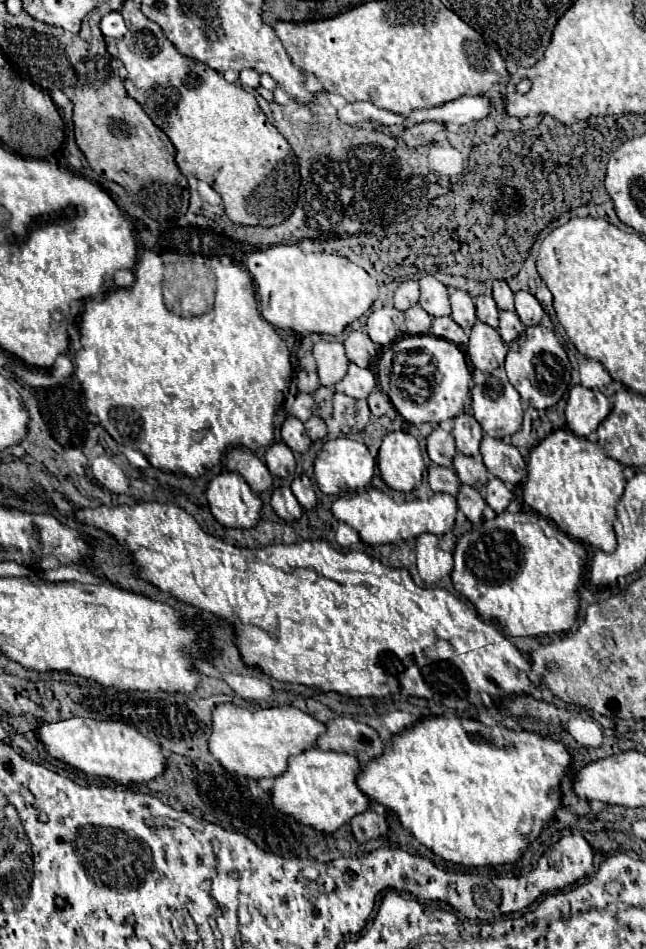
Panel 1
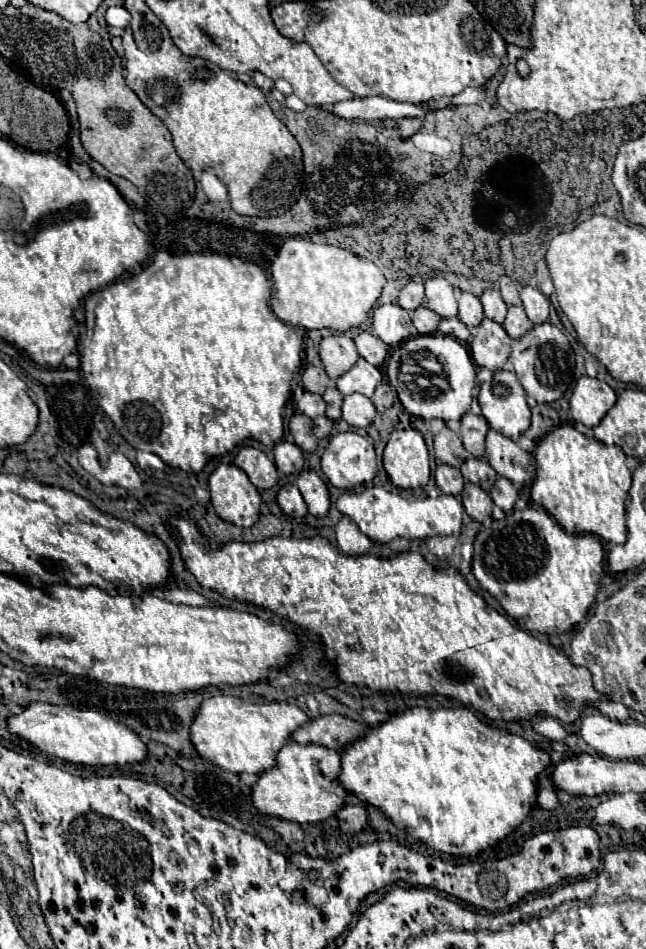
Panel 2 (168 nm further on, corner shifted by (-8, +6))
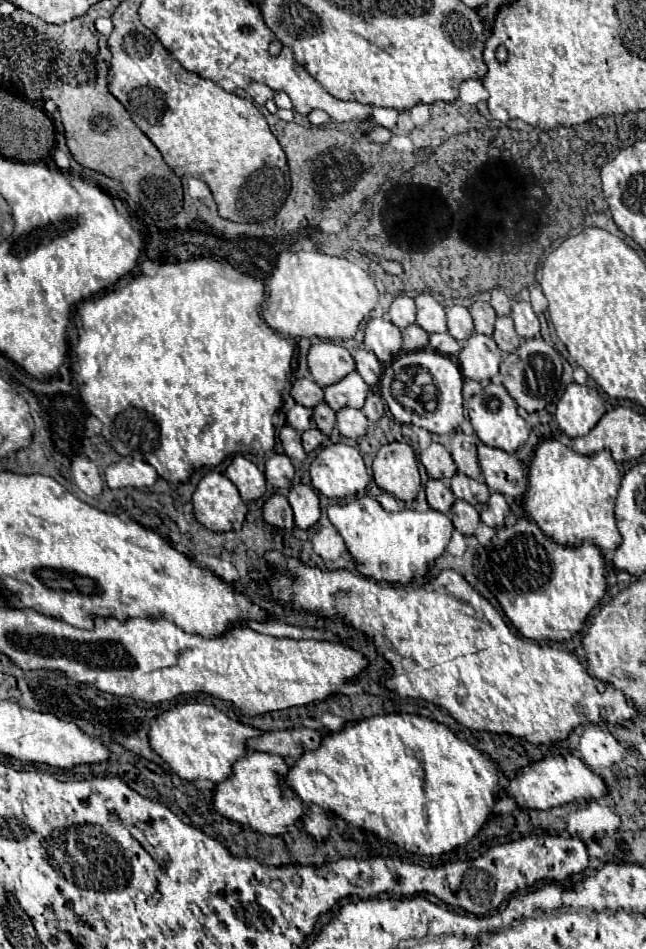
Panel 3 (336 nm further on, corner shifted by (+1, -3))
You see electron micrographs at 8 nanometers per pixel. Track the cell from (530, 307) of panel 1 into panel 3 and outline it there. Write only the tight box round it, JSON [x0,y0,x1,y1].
[511,302,539,338]

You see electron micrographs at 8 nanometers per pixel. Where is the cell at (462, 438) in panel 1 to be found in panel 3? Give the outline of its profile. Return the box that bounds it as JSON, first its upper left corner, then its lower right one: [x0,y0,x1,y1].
[449,432,481,478]

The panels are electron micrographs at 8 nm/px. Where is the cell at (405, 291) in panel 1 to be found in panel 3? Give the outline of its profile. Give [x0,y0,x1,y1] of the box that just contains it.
[389,296,415,330]

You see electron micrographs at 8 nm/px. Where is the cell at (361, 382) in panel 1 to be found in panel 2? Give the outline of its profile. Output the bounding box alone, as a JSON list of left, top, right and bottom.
[336,357,382,397]

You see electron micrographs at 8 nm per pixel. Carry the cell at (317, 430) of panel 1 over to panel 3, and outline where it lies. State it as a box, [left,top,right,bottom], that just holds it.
[303,428,323,452]

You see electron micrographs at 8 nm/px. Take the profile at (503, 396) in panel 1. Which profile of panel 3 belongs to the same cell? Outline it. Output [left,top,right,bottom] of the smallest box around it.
[467,384,529,452]

